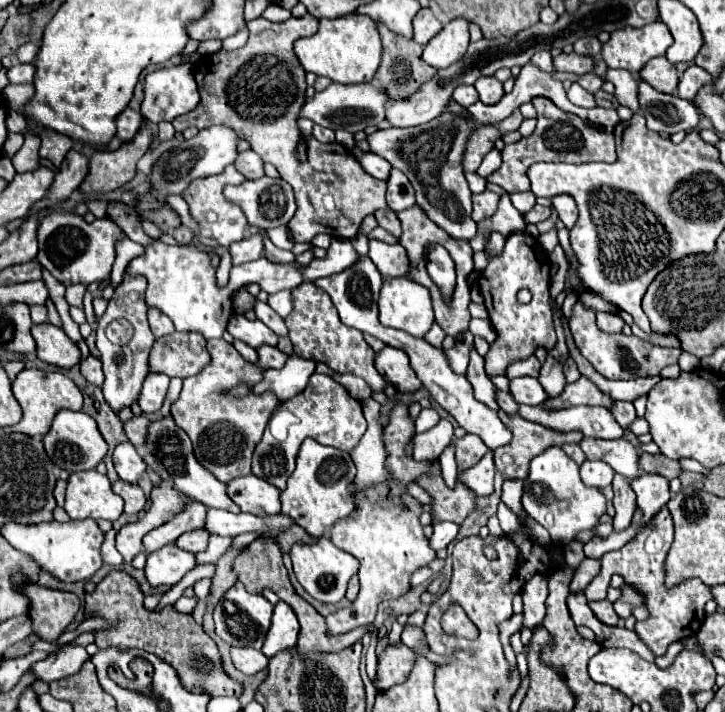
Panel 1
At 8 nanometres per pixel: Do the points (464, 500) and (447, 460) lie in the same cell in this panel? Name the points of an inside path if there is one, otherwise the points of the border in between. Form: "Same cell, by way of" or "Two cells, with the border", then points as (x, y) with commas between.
Two cells, with the border (437, 461), (441, 466), (441, 473), (443, 475), (445, 484), (449, 488), (451, 488), (451, 490), (455, 488), (457, 481)

